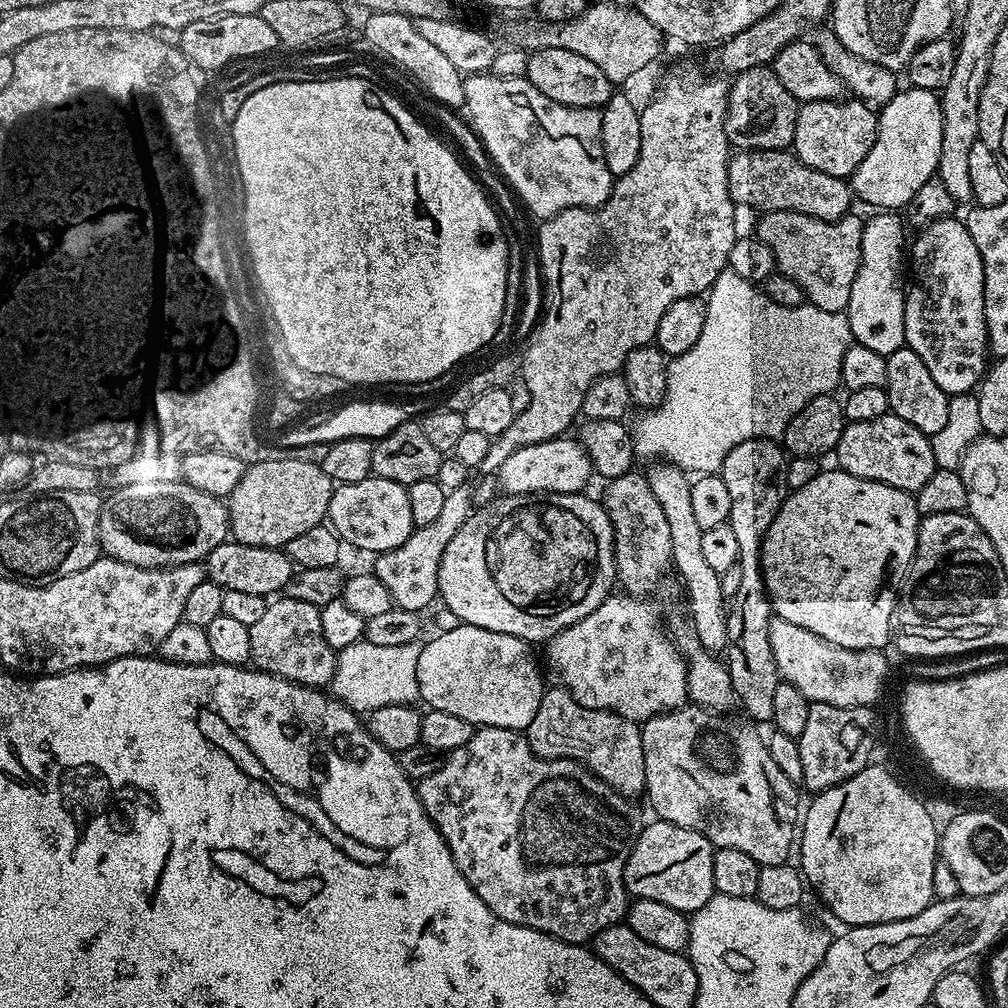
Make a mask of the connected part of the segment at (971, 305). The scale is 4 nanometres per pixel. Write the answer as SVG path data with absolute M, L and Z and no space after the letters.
M955 215L943 216L917 231L920 233L916 241L910 244L910 272L916 275L916 281L913 284L911 281L904 298L904 343L914 350L914 354L918 354L918 358L922 358L934 382L938 382L938 386L942 386L950 398L956 398L971 388L973 391L983 380L990 364L984 313L982 254L978 254L978 246L974 246L974 238L970 238L967 223L963 219L956 219Z

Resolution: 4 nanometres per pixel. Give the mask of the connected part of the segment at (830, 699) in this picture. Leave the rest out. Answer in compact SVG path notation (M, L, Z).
M773 615L770 622L770 646L774 650L774 662L780 672L781 681L798 686L805 698L814 704L867 708L875 705L875 700L879 698L880 691L888 680L888 660L883 651L875 648L846 650L842 646L834 646L834 642L826 642L826 638L818 638L818 634L810 634L810 630L802 630L802 626L794 626L794 622L786 622L777 615Z

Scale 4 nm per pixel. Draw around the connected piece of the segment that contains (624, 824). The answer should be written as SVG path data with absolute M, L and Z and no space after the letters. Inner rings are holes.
M477 727L472 733L470 742L466 746L458 746L458 750L447 753L441 759L438 770L430 774L430 778L422 778L418 782L420 801L426 810L426 814L434 822L436 829L442 834L458 870L470 882L474 894L511 924L533 928L539 932L546 932L548 935L558 938L562 942L571 944L587 945L595 941L596 935L610 926L621 923L628 915L630 897L624 885L624 871L628 855L632 849L635 837L642 834L646 820L640 817L640 812L635 808L633 801L620 792L615 792L606 781L600 780L588 768L578 760L544 760L530 746L527 735L523 731L514 728L486 728Z

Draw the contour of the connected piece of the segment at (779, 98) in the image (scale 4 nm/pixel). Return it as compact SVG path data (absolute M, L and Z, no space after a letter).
M771 67L751 68L735 73L728 90L724 118L724 133L733 149L757 152L791 149L797 118L797 100L792 97L790 90L786 90L786 86L782 86L782 82L778 82Z

